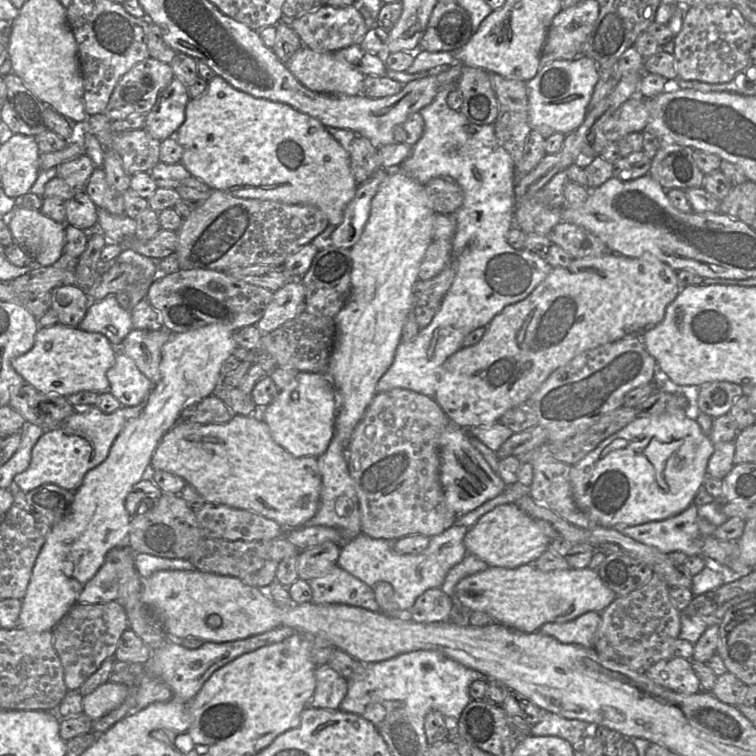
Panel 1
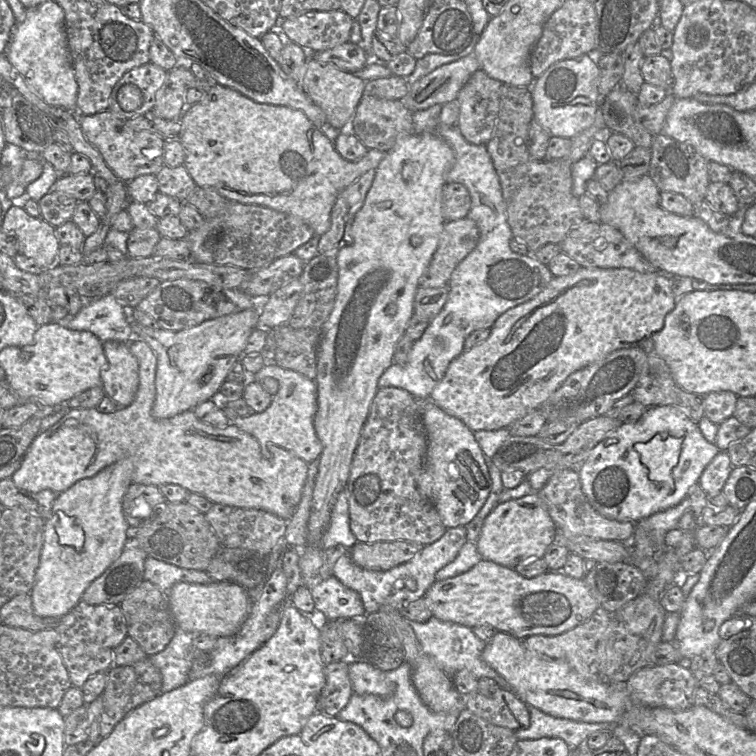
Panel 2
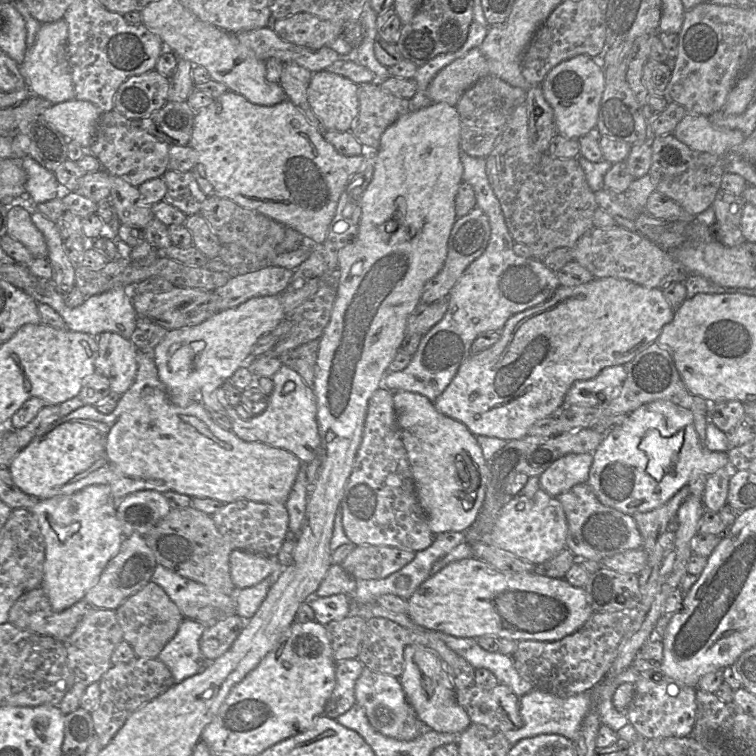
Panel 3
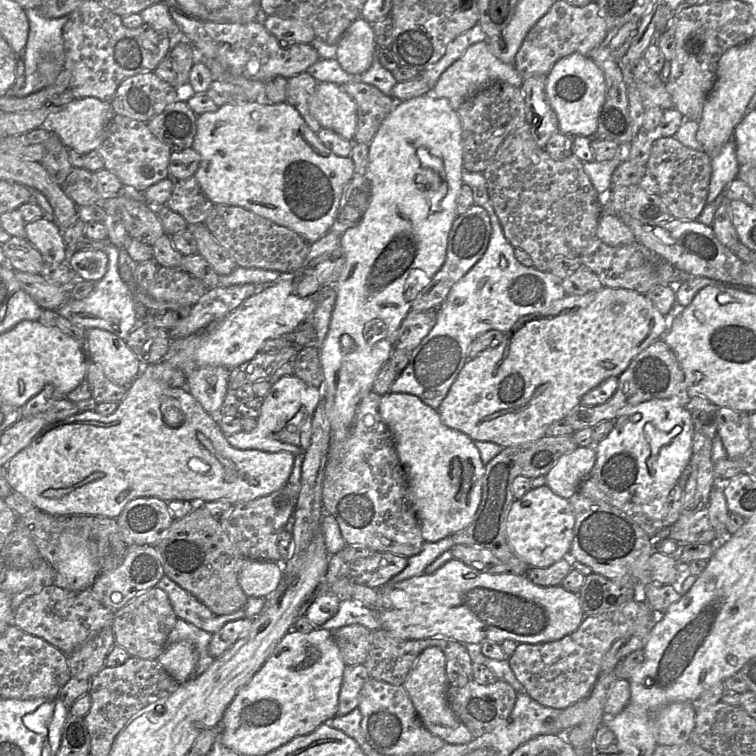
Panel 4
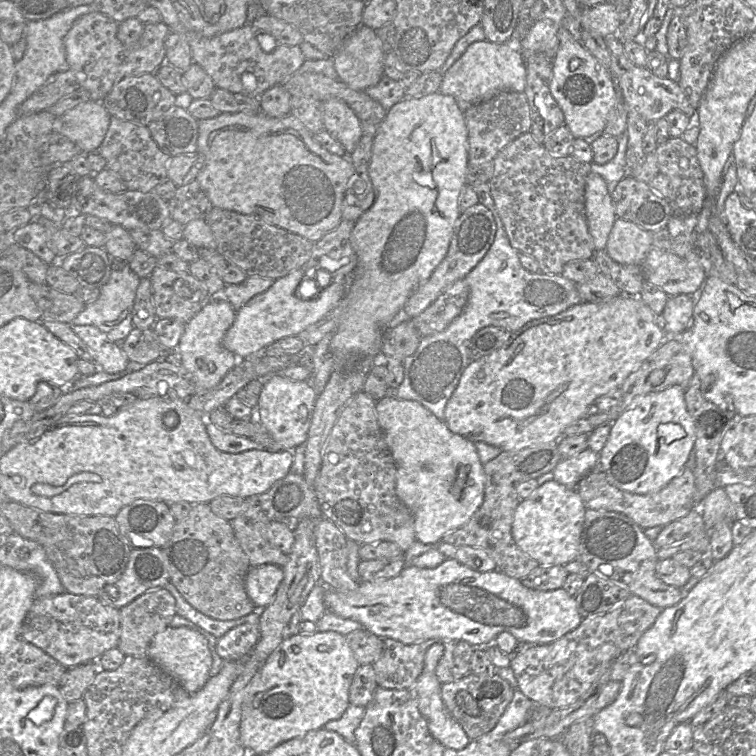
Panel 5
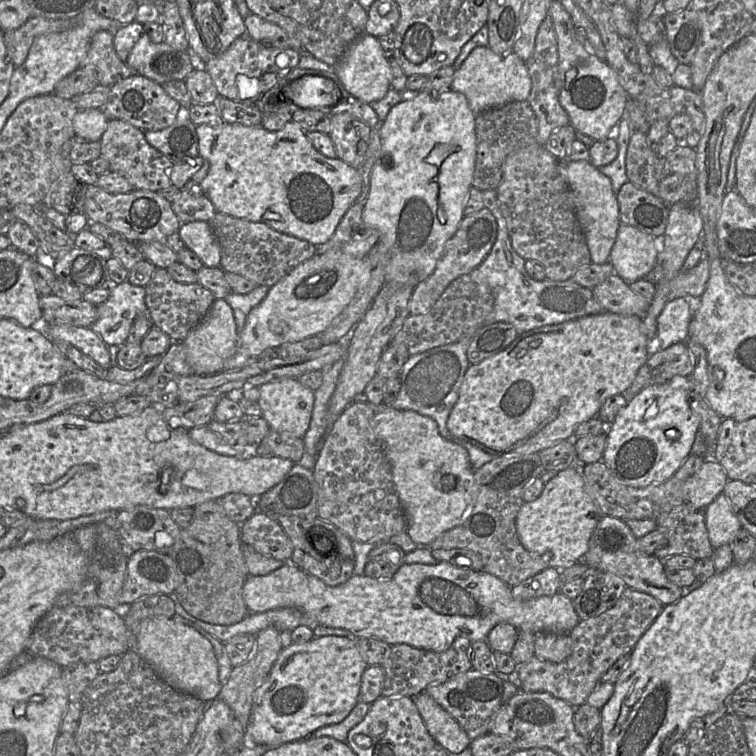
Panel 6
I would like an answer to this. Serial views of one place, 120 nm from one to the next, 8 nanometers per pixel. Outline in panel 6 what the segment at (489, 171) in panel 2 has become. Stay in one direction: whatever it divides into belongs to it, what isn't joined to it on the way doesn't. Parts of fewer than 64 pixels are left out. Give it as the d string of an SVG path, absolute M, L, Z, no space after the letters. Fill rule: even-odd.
M496 190L481 192L484 207L493 214L497 223L497 237L493 247L477 267L487 280L494 296L494 309L486 319L486 325L495 322L509 323L519 334L603 312L602 306L594 298L592 289L580 286L571 279L567 281L533 280L525 270L525 259L512 247ZM466 336L458 342L409 356L401 370L400 391L390 406L398 410L412 410L432 418L437 423L441 436L455 442L453 441L453 435L448 430L447 420L458 400L460 386L470 366L467 358L467 348L471 340L470 336Z

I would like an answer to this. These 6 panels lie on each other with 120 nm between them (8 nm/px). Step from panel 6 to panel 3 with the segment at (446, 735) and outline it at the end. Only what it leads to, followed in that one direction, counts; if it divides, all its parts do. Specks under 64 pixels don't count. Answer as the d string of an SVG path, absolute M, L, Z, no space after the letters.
M420 644L406 646L404 670L399 680L418 718L432 730L459 735L471 724L468 714L456 700L456 689L442 660L433 649Z

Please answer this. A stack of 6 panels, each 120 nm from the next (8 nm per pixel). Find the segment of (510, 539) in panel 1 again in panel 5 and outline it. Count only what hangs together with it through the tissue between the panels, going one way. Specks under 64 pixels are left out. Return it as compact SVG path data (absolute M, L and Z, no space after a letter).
M554 479L549 480L520 500L513 516L513 539L540 566L564 566L578 560L586 510L576 489L571 490Z

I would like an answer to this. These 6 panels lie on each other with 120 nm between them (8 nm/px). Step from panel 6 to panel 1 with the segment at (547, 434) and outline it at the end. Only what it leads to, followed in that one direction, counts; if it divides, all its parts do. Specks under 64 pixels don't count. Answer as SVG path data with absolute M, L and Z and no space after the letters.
M610 253L600 257L573 258L567 267L553 268L550 274L525 299L506 306L498 313L486 326L486 332L477 344L462 347L445 360L440 368L439 381L434 399L450 421L461 428L491 426L499 421L502 415L509 409L527 402L552 372L570 362L577 355L603 344L614 342L625 336L643 336L663 320L667 306L674 301L679 292L677 271L655 257L630 258L617 253Z

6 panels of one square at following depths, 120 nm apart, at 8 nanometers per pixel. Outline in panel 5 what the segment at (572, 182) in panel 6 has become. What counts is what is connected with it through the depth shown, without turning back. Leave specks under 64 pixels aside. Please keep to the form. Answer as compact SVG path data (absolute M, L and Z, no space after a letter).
M590 172L586 178L585 213L595 251L606 249L617 216L606 181L593 172Z

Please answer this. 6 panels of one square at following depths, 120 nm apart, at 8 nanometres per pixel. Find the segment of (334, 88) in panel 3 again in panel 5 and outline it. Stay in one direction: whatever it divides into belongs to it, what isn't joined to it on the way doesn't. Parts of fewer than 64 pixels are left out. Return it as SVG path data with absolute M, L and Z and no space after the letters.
M331 98L322 103L324 129L350 155L357 147L363 130L354 111L342 100Z

